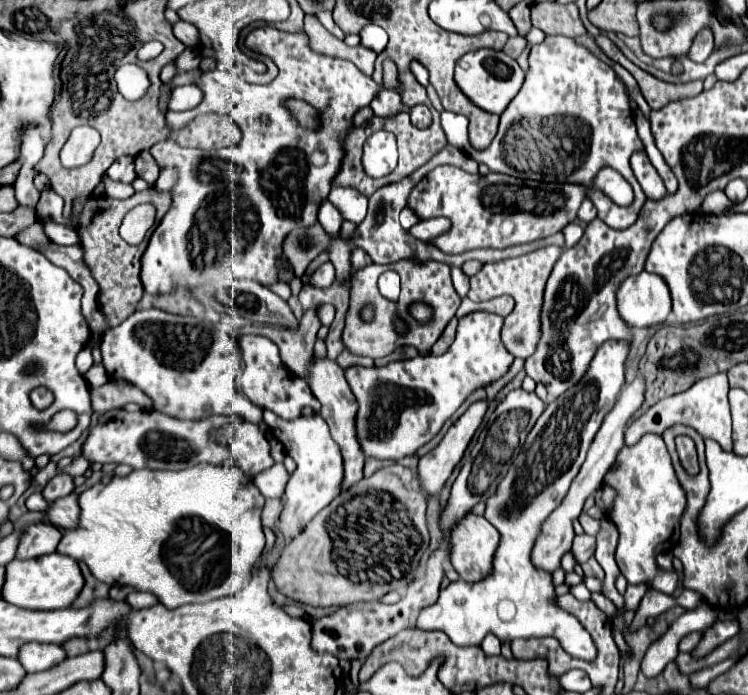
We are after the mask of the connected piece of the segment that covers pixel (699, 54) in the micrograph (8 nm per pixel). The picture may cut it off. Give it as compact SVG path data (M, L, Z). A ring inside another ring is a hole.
M704 27L704 29L696 35L696 39L694 39L690 51L686 53L686 57L692 59L692 61L696 61L696 63L702 63L702 61L708 59L708 55L712 53L712 49L714 49L712 29L710 29L710 27Z

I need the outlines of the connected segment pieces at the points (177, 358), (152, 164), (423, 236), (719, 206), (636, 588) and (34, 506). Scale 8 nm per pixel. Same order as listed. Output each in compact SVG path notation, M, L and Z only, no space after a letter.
M146 309L136 311L128 319L124 319L118 327L110 327L102 335L100 343L102 361L112 379L124 379L132 385L136 385L140 391L144 391L152 403L154 409L166 415L172 415L176 419L204 419L210 415L240 415L250 423L260 425L262 423L262 409L252 405L244 393L236 387L236 375L240 371L240 347L236 343L236 337L230 333L220 333L218 329L212 329L206 319L194 319L186 315L174 315L160 309Z
M148 151L136 155L136 173L138 177L142 177L144 181L148 181L150 185L156 183L158 175L160 175L160 167L156 165L156 161L152 159L152 155Z
M438 217L438 219L428 219L428 221L422 221L422 223L416 223L408 233L414 237L414 239L420 239L420 241L428 241L428 239L434 239L438 237L440 233L444 233L450 225L450 221L444 219L444 217Z
M714 191L708 197L704 197L704 201L702 201L704 213L710 213L710 215L722 215L722 211L728 209L730 205L732 205L732 201L724 195L724 191Z
M642 583L642 585L628 585L628 587L626 587L626 593L624 593L626 611L636 611L636 607L638 607L640 599L644 597L646 589L648 589L648 587L646 587L644 583Z
M32 493L32 495L26 499L26 507L28 507L30 511L48 511L50 505L44 501L42 493Z

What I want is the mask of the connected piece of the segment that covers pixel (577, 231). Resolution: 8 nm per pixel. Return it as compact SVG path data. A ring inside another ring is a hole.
M570 223L570 225L566 225L566 227L562 229L562 233L564 233L566 247L574 247L574 245L580 241L580 237L582 237L584 229L582 229L578 223Z

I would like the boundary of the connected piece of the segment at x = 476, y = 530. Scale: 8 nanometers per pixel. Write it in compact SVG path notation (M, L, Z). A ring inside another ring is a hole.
M470 511L450 531L450 563L460 579L474 583L492 571L500 533L482 517Z

